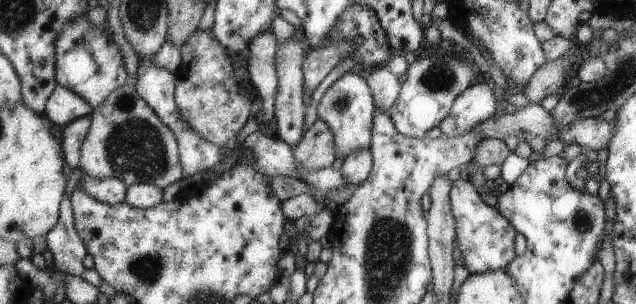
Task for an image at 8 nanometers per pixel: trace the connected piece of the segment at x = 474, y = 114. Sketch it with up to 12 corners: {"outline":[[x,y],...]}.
{"outline":[[469,85],[438,127],[456,136],[494,116],[491,86]]}

